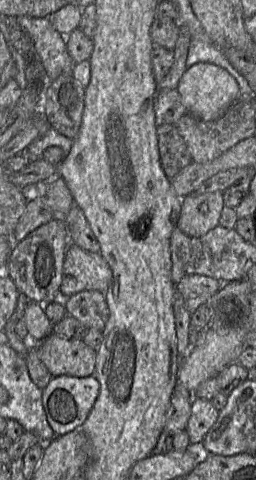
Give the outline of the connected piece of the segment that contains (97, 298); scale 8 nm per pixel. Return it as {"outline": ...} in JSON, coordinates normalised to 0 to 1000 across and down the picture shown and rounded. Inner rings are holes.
{"outline":[[[332,604],[250,621],[262,656],[293,660],[336,685],[402,690],[430,648],[410,613],[379,604]]]}

